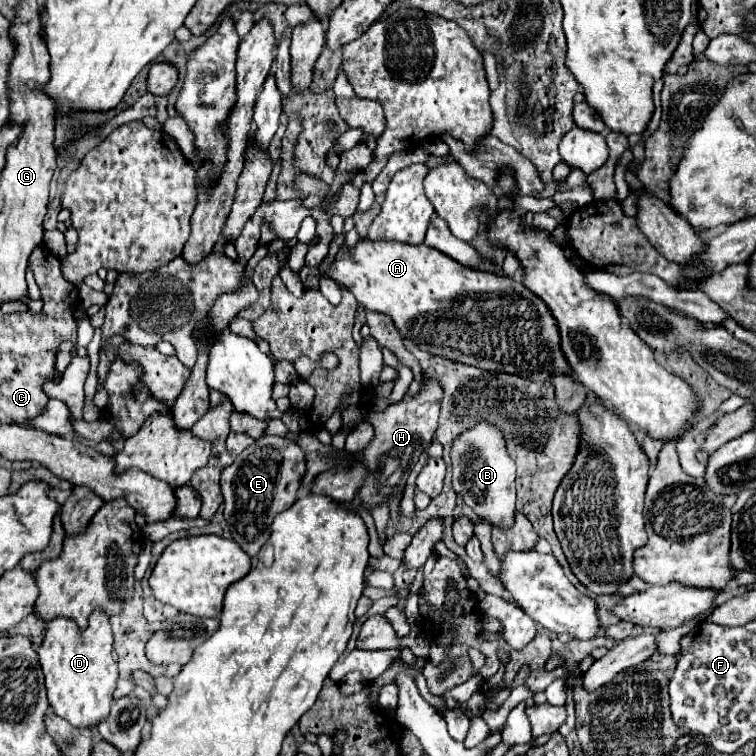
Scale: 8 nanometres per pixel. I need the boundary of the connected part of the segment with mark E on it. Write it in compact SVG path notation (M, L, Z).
M262 436L250 448L246 448L234 462L222 472L222 496L224 496L224 518L232 532L232 538L250 556L270 538L270 524L274 516L286 510L296 500L300 478L306 472L306 458L302 450L282 436Z

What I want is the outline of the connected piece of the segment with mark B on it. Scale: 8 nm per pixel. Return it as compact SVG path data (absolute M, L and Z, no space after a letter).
M480 422L470 432L458 436L452 448L452 484L458 496L472 508L472 512L490 522L494 528L508 530L514 526L516 514L516 466L506 452L502 432L490 426L488 422Z

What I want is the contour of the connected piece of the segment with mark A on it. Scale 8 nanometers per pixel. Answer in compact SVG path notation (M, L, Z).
M364 242L350 252L338 252L336 262L326 270L326 276L334 278L340 286L346 286L356 296L358 304L366 310L388 314L400 334L412 340L420 350L442 356L452 362L476 366L490 372L518 374L528 380L550 380L556 376L572 376L566 356L560 348L558 322L550 308L532 294L522 282L506 274L496 274L478 268L464 268L450 256L436 252L426 244L402 244L402 242Z

